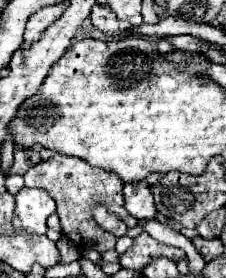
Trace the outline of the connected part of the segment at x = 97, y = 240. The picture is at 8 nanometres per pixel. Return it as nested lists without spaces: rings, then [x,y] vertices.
[[[52,156],[46,162],[40,162],[36,166],[32,166],[26,174],[24,174],[26,186],[28,188],[44,188],[54,200],[56,200],[56,214],[60,216],[60,224],[64,234],[76,242],[82,248],[92,248],[96,252],[106,252],[112,250],[116,244],[116,236],[104,232],[90,216],[90,210],[96,204],[104,204],[110,212],[118,214],[128,228],[134,228],[138,224],[138,220],[134,216],[128,214],[128,210],[124,208],[124,196],[122,196],[122,180],[120,176],[116,176],[114,172],[108,170],[100,170],[90,166],[86,160],[74,158],[74,156]]]

